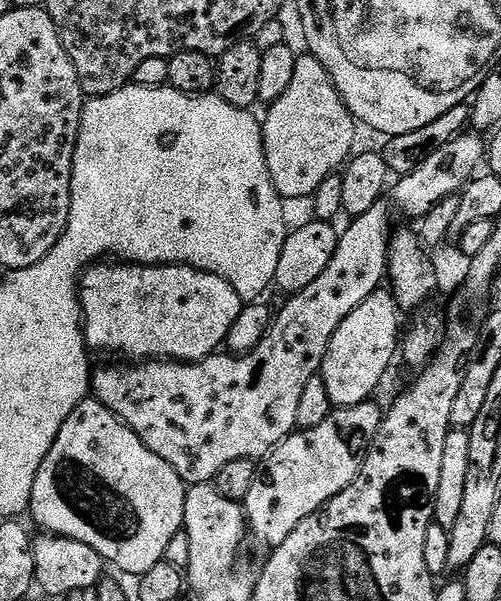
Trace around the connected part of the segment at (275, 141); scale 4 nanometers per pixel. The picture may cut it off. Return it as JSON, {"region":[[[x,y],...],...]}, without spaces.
{"region":[[[308,54],[298,55],[295,62],[295,75],[291,77],[291,86],[287,86],[283,98],[268,105],[266,112],[269,113],[263,116],[261,137],[267,170],[271,174],[271,182],[275,190],[285,202],[301,200],[304,196],[305,199],[311,198],[319,190],[319,186],[323,186],[323,182],[327,182],[327,178],[334,175],[350,159],[354,151],[353,143],[356,142],[357,131],[359,131],[357,121],[349,113],[348,106],[331,82],[323,62]]]}

